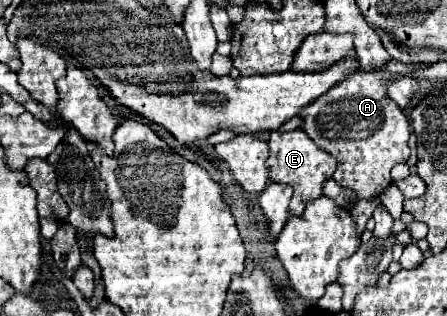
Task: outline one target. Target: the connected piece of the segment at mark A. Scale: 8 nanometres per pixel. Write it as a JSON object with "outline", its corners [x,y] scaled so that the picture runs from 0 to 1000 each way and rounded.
{"outline":[[[801,228],[774,241],[711,316],[676,342],[671,411],[680,411],[702,456],[756,506],[747,570],[810,627],[841,627],[877,582],[872,538],[917,494],[913,430],[917,386],[908,361],[864,304],[855,266],[872,247],[868,228]]]}

